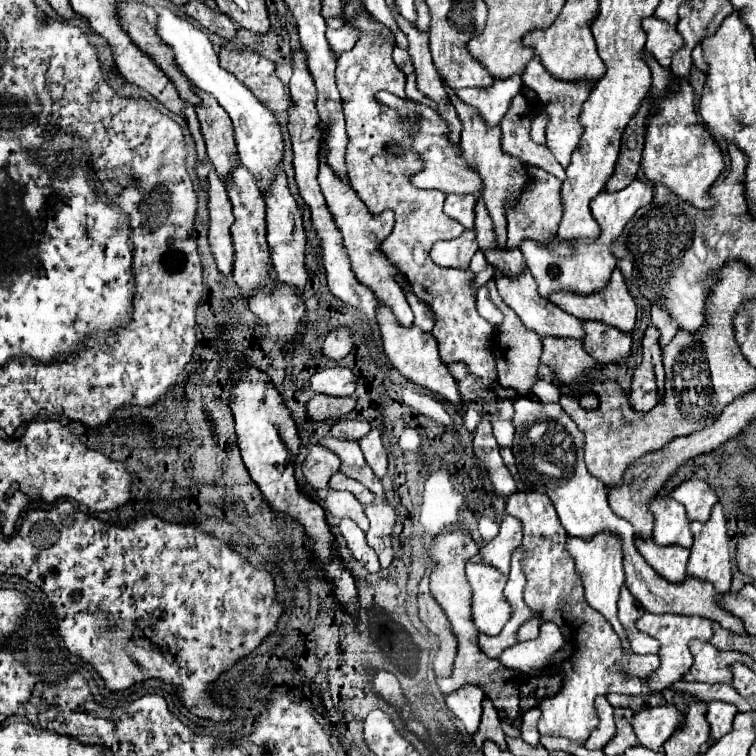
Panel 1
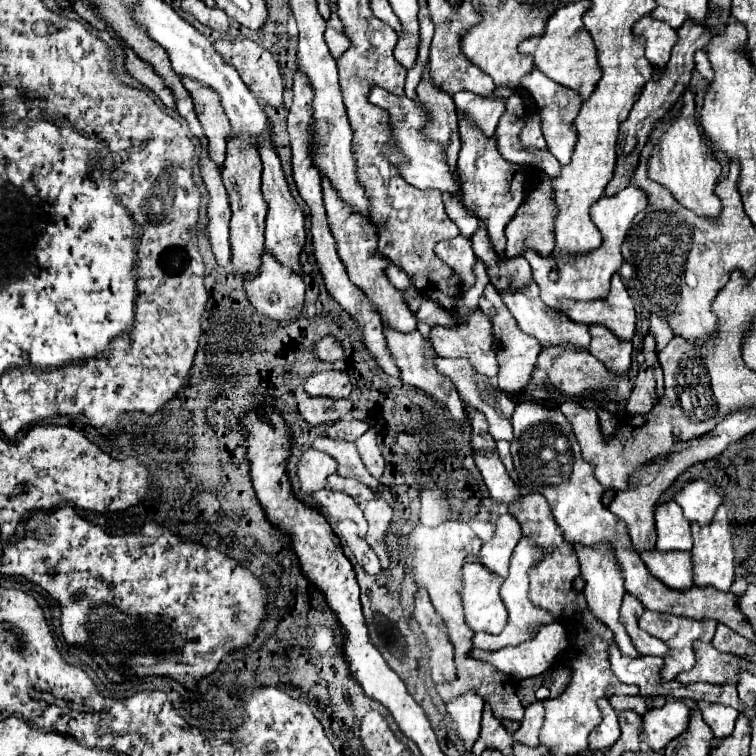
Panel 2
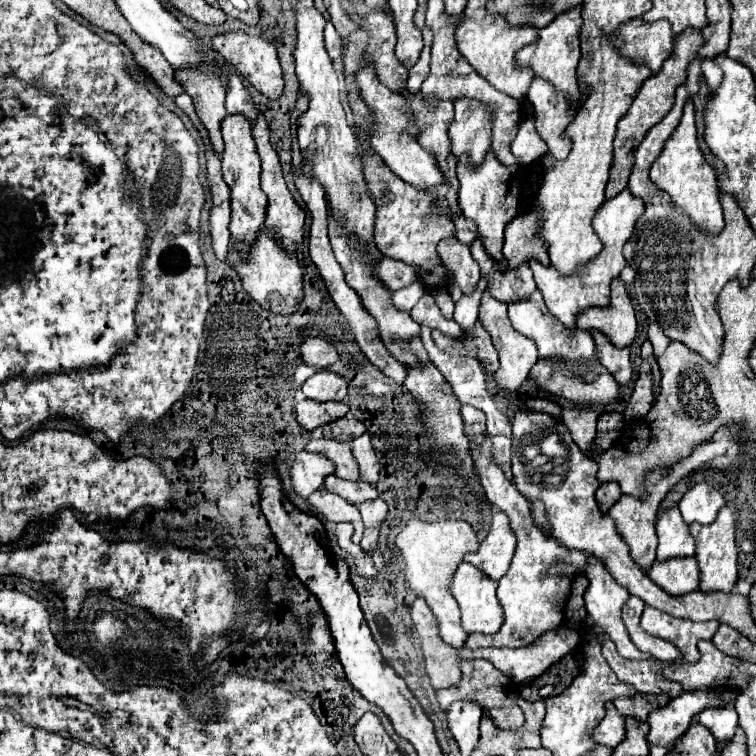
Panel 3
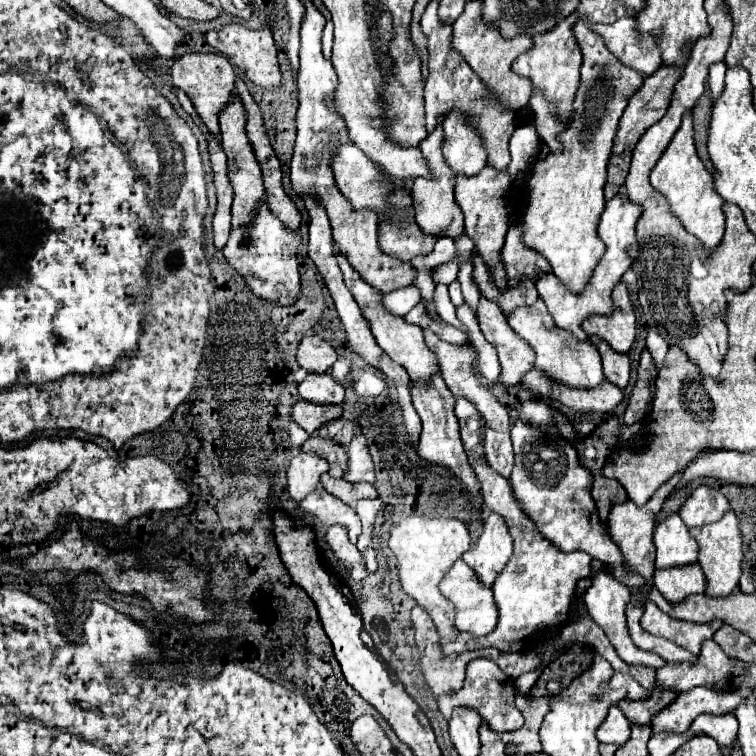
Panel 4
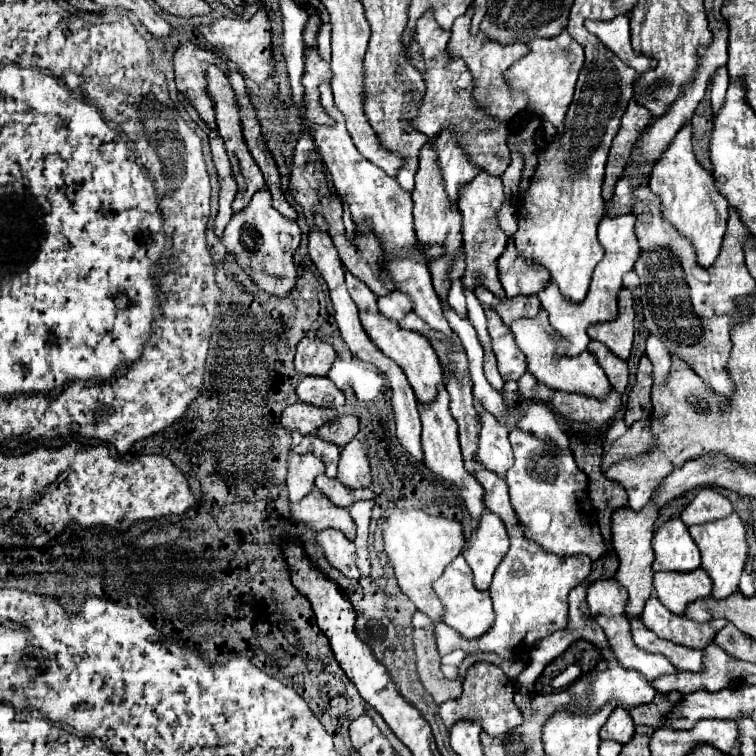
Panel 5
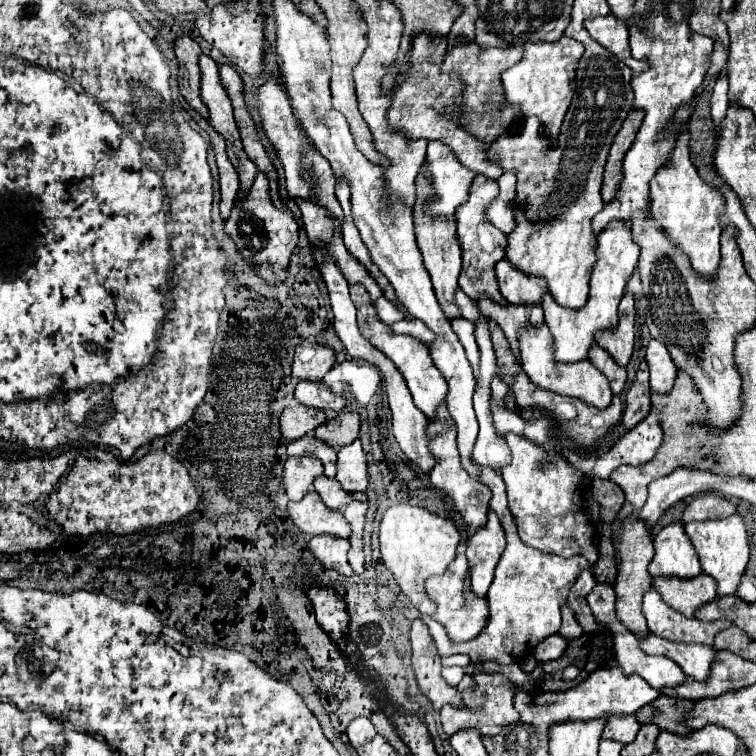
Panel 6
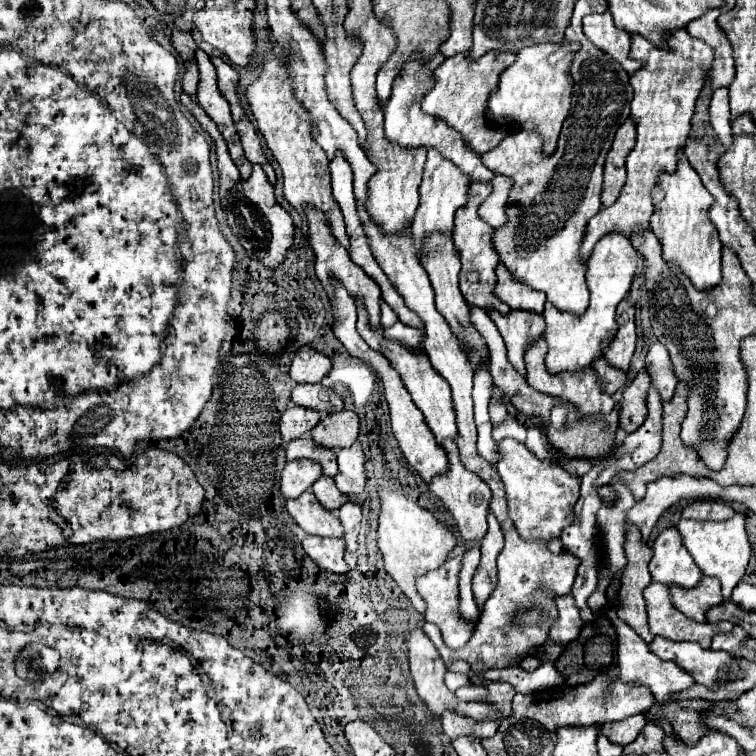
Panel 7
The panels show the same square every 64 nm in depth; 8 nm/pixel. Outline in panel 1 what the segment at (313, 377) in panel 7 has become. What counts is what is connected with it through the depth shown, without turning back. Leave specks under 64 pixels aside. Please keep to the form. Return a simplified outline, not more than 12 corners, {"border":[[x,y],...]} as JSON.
{"border":[[352,328],[332,330],[322,346],[332,360],[348,356],[354,346]]}

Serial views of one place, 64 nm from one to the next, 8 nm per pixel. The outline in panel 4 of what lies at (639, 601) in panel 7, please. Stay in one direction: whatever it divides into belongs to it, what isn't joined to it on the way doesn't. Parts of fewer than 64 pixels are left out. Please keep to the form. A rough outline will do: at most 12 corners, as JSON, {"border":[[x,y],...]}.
{"border":[[666,480],[644,506],[626,500],[608,526],[626,566],[652,582],[654,518],[680,482]]}

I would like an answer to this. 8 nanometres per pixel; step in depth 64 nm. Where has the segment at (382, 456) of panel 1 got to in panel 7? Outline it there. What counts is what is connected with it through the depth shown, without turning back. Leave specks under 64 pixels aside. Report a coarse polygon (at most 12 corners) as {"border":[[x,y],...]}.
{"border":[[360,442],[338,450],[336,486],[342,494],[364,492]]}

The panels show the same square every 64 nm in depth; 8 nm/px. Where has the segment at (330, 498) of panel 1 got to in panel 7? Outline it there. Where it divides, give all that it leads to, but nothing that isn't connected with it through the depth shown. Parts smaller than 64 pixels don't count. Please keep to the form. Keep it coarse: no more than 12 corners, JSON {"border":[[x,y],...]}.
{"border":[[312,490],[286,500],[286,510],[306,534],[344,536],[338,516]]}

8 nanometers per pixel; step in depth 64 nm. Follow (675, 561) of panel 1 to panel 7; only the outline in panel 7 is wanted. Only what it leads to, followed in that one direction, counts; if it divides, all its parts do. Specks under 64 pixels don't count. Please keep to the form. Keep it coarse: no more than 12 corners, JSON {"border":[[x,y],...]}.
{"border":[[702,576],[694,588],[670,584],[672,604],[688,618],[706,622],[720,604],[720,582]]}

